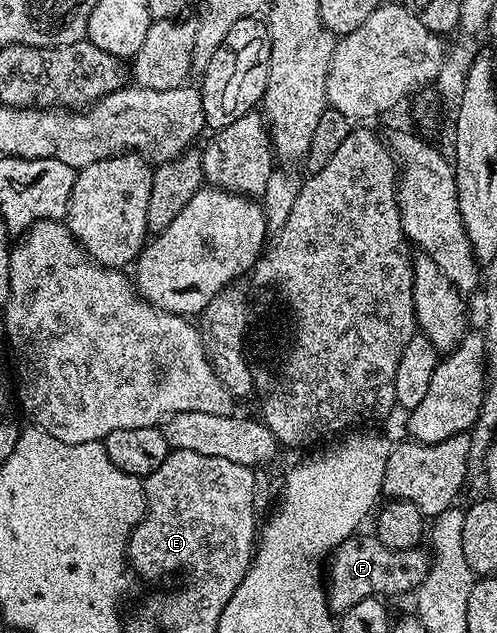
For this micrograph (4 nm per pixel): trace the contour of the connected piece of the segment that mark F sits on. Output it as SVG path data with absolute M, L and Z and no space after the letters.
M357 534L346 538L326 564L326 599L329 608L333 613L343 614L350 610L350 606L354 606L354 602L362 602L362 598L389 598L416 590L428 574L430 556L424 551L423 547L390 550L382 546L382 542L372 534Z

